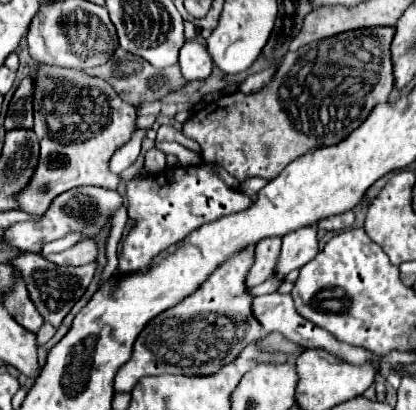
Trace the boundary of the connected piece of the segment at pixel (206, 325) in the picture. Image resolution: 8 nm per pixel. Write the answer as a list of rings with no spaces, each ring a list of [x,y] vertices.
[[[253,247],[231,257],[193,295],[149,321],[135,341],[133,357],[115,375],[115,391],[131,391],[145,375],[211,375],[231,363],[245,345],[257,341],[261,325],[251,315],[253,297],[245,287],[251,263]]]

